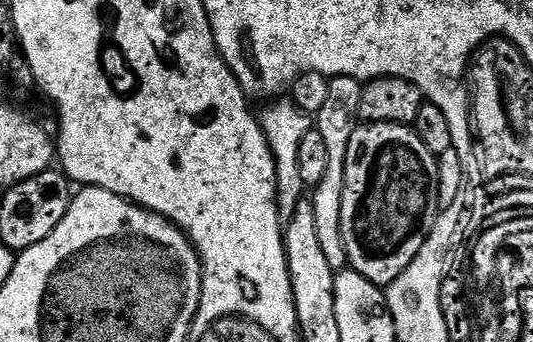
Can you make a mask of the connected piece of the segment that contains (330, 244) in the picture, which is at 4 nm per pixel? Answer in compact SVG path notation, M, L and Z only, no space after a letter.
M333 77L329 80L329 99L321 106L317 115L317 127L321 131L321 139L325 139L325 148L329 154L329 164L325 170L325 179L314 186L309 200L313 207L313 215L317 223L317 239L328 261L329 267L336 271L348 268L347 252L341 235L341 199L345 191L345 155L349 151L349 139L353 139L360 124L359 108L361 107L361 91L364 82L352 77Z

